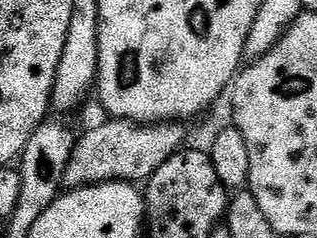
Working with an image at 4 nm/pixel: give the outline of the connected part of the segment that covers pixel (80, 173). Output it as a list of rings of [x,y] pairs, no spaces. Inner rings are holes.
[[[106,121],[92,131],[80,134],[63,178],[68,188],[94,187],[97,183],[142,184],[151,178],[169,157],[184,150],[187,131],[182,122],[144,125],[139,121]]]

